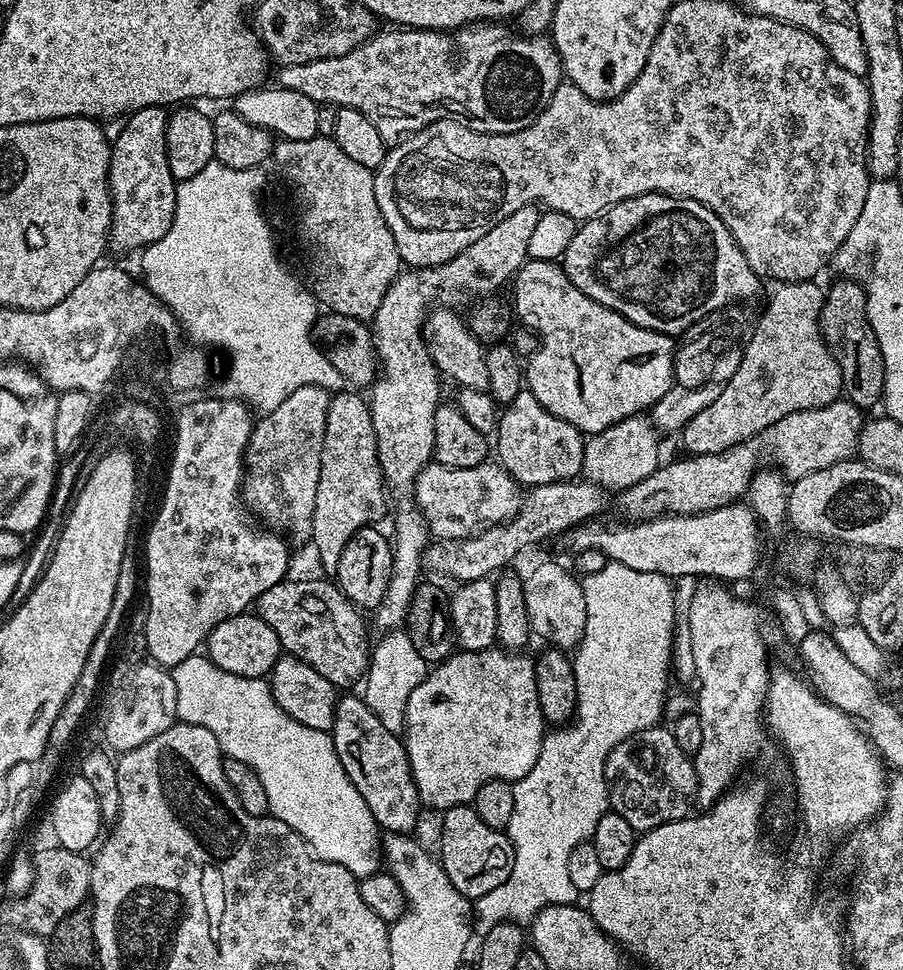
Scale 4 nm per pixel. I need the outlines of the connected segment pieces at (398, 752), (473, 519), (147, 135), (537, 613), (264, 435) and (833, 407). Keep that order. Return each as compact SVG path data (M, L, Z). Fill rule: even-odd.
M344 694L337 699L334 726L330 733L334 750L338 750L338 762L342 762L346 778L358 786L358 794L366 798L366 806L370 806L370 814L374 814L381 829L415 833L422 805L403 739L397 733L386 730L386 726L374 718L363 695L348 695L352 694Z
M429 462L418 474L414 485L415 496L415 507L428 521L428 530L433 537L465 540L491 525L502 524L516 516L522 503L522 488L507 468L496 462L469 468L451 468Z
M143 108L131 113L124 121L117 138L113 139L110 174L108 184L112 190L112 235L118 236L158 236L170 230L172 215L176 209L174 181L168 169L166 154L166 126L169 113L164 108Z
M548 560L540 564L529 576L523 577L524 593L526 594L526 614L532 623L532 631L537 637L548 640L551 647L565 650L575 650L580 646L580 640L586 630L586 594L583 583L578 579L577 573L571 567L563 568L560 564Z
M302 386L302 390L294 390L294 394L290 394L290 398L282 402L282 406L274 406L272 412L259 417L253 427L252 437L248 440L248 451L244 454L243 507L255 519L257 516L261 525L267 526L277 534L283 534L293 545L307 545L312 539L314 497L318 495L329 399L330 392L327 388Z
M841 398L833 403L828 403L823 408L811 408L806 411L795 411L788 414L778 422L772 423L766 430L751 439L745 440L724 452L714 455L694 454L690 457L676 460L670 464L663 463L653 474L644 478L642 482L631 484L629 488L619 493L620 512L625 521L651 520L663 515L692 516L694 513L709 512L712 509L724 508L735 503L751 489L752 479L765 463L765 459L784 473L792 482L801 480L816 470L837 464L838 461L851 459L858 450L861 430L866 422L863 411L846 398Z

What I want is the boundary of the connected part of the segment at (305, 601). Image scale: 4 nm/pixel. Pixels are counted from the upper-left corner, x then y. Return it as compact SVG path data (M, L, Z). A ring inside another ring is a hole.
M286 578L278 586L270 586L270 590L266 590L266 594L262 594L256 599L254 605L255 615L260 616L265 622L266 626L270 626L270 630L274 630L274 634L278 634L278 642L281 649L287 655L298 658L302 662L306 662L310 666L314 666L314 670L318 670L318 674L322 674L322 678L326 678L331 684L335 684L337 689L348 690L351 684L359 685L365 679L368 665L370 663L370 643L368 644L368 628L364 625L361 609L357 608L355 604L351 604L345 596L342 595L340 589L336 587L331 579L328 580L292 580L293 578Z

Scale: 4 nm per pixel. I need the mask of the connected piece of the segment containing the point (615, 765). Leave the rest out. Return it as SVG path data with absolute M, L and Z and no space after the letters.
M657 726L647 728L614 746L606 762L608 779L608 802L611 811L622 814L626 822L637 832L643 834L652 828L683 820L693 811L696 800L696 766L693 757L686 755L678 746L675 731L671 727Z

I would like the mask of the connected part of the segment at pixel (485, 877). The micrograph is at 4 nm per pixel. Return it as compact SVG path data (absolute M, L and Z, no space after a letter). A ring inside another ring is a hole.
M467 804L445 808L442 816L444 821L440 824L438 859L450 882L454 882L454 890L475 902L482 894L490 894L490 890L502 886L502 882L510 878L510 870L514 870L516 857L507 831L486 826L486 822L478 818L475 807Z

